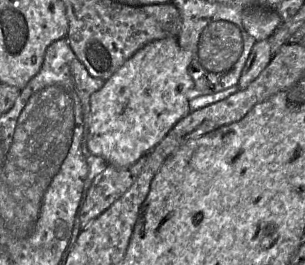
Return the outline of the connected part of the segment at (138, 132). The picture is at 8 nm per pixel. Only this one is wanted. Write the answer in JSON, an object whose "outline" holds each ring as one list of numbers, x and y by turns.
{"outline":[[165,38,150,42,129,58,108,80,105,81,103,87,94,92,90,97,91,110,89,113,87,130,87,146,89,151,94,155,103,158,108,164,119,168,129,167,142,156,147,155,179,120,191,112,189,108,189,100,187,99,188,90,194,87,194,81,188,72,191,60,192,53,189,50,183,49,179,45,177,38]]}

